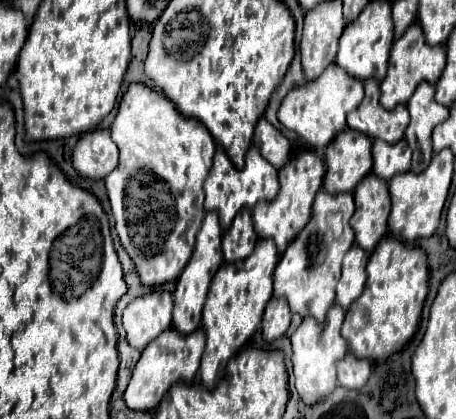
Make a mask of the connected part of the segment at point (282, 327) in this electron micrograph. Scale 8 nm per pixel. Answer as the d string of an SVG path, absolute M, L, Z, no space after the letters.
M272 297L266 305L264 317L262 317L262 335L266 341L274 341L280 335L286 333L292 319L292 311L288 307L288 301L284 297Z

